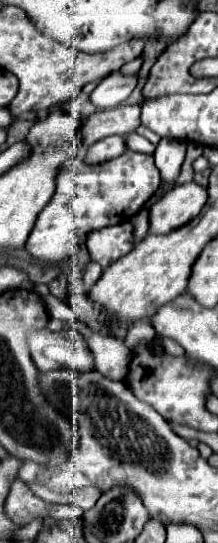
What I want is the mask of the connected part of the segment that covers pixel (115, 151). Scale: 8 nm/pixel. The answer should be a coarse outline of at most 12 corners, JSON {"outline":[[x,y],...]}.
{"outline":[[123,136],[89,146],[83,162],[103,164],[125,152]]}

